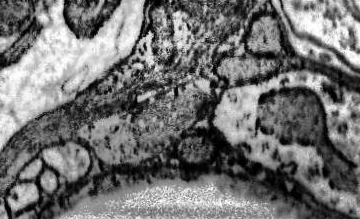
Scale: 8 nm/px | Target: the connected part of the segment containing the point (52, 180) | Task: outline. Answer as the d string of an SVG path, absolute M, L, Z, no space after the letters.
M44 168L42 174L38 176L38 184L42 188L42 192L46 194L54 194L58 188L58 174L52 168Z

